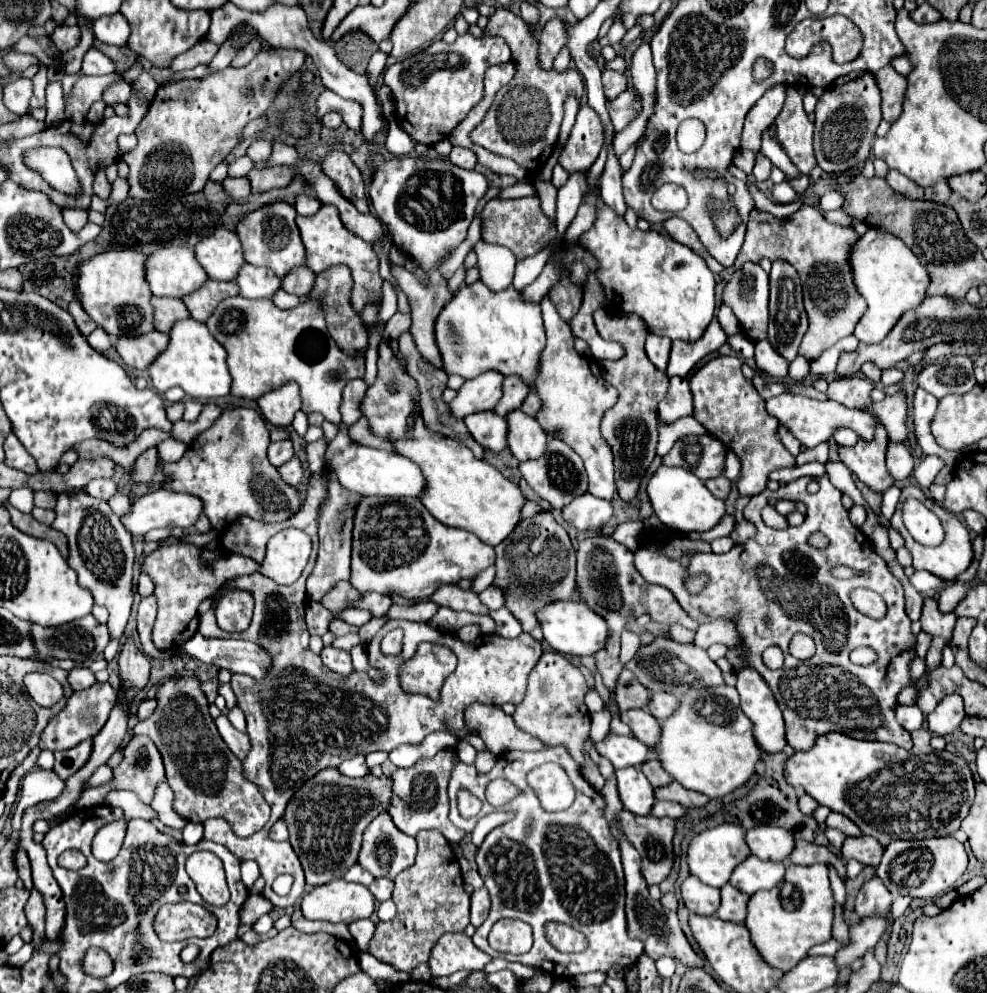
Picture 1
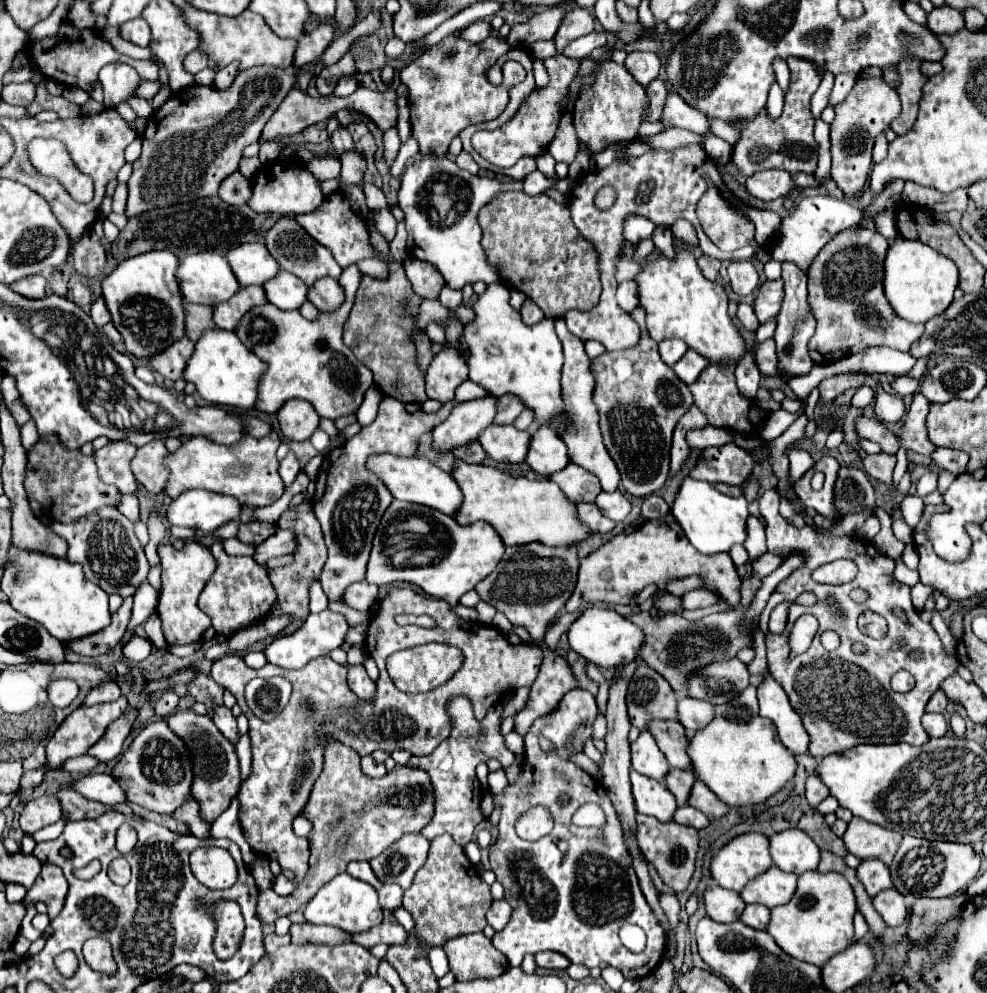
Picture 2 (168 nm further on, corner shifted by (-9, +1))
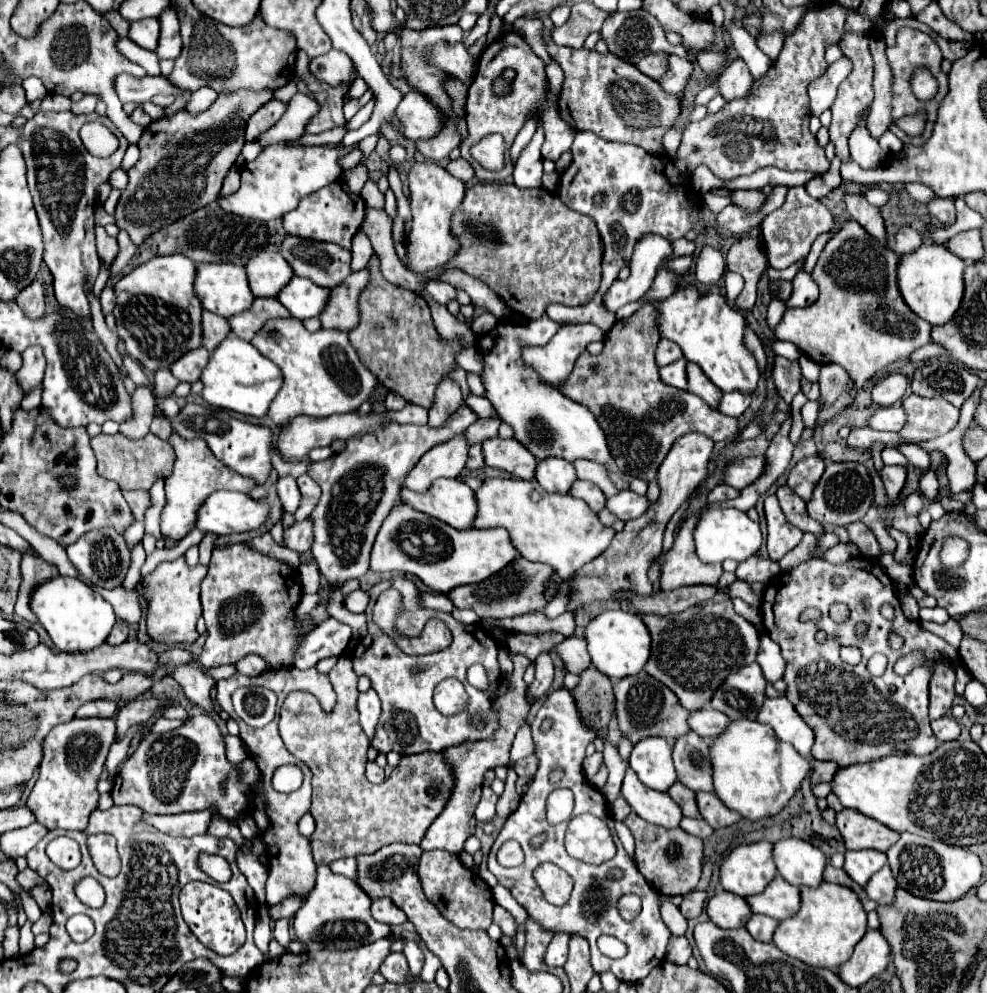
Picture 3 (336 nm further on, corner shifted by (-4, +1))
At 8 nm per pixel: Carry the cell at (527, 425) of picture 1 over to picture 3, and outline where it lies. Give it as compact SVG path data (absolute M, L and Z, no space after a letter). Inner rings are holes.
M546 458L536 466L536 480L546 492L568 494L570 486L576 482L576 470L562 458Z

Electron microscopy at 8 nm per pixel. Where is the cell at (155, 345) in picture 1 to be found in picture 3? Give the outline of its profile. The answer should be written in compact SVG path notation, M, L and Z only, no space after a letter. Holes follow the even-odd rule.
M200 348L200 350L192 350L188 354L184 354L184 358L180 358L180 362L174 362L170 372L180 380L180 382L196 382L200 380L200 374L204 370L204 366L208 364L208 350Z

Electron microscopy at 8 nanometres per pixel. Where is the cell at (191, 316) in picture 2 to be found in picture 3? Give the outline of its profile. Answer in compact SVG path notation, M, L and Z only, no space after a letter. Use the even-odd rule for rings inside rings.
M204 310L204 318L202 318L202 326L204 326L204 348L208 352L214 352L216 346L228 338L232 334L230 330L230 324L226 318L218 316L218 314L212 314L208 310Z

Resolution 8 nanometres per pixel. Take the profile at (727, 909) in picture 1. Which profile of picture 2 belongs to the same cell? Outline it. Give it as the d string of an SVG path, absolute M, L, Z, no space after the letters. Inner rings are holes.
M747 904L739 920L755 930L765 930L769 922L769 908L761 904Z

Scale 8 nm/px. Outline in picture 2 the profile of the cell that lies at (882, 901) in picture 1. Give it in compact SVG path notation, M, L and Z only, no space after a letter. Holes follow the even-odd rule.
M863 860L861 866L857 868L857 876L863 882L863 886L871 898L875 898L881 890L893 888L889 868L877 860Z

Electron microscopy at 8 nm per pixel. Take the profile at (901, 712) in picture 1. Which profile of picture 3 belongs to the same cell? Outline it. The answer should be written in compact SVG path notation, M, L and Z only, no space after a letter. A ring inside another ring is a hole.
M950 716L932 720L932 730L934 730L934 734L936 734L936 738L940 742L958 740L958 736L960 736L960 724L954 718L950 718Z

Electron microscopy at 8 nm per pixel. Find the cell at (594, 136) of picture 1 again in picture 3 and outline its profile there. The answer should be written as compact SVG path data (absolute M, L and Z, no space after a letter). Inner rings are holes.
M548 42L548 52L552 58L558 60L558 64L564 70L564 84L558 96L558 110L564 122L572 126L574 130L590 130L596 136L610 140L610 142L624 142L624 144L634 144L644 148L648 154L654 156L666 156L662 148L662 138L664 132L670 130L678 116L680 116L680 106L682 106L682 92L678 94L668 94L660 86L658 80L652 80L644 76L634 64L624 62L622 58L616 58L614 54L598 54L596 50L572 50L564 46L556 46L554 42Z

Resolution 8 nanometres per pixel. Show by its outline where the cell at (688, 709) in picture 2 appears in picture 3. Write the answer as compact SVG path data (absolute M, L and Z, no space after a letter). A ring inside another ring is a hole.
M704 708L704 710L692 712L688 718L688 724L704 740L712 742L714 738L718 738L726 730L726 726L730 724L730 718L726 714L720 714L714 708Z

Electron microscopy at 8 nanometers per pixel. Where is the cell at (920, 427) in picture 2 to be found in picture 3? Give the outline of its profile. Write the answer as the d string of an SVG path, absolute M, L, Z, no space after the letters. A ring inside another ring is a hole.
M888 406L888 408L878 408L870 420L868 426L874 430L890 430L896 432L904 426L906 418L904 418L904 410L900 406Z

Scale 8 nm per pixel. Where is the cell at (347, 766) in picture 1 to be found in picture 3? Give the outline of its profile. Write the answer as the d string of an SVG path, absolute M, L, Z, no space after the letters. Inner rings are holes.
M368 762L368 766L366 766L366 778L368 778L372 784L384 782L384 768L380 768L376 762Z

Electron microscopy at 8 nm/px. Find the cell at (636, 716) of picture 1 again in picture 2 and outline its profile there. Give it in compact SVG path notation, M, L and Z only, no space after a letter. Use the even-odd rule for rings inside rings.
M653 718L647 724L647 730L653 734L657 746L665 754L671 768L691 768L691 762L685 754L687 736L683 726L677 720L657 720Z

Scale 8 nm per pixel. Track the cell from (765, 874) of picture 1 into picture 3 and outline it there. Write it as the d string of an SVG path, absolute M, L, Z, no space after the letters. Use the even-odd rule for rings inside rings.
M776 876L764 894L756 894L756 898L746 898L754 914L764 914L774 920L786 920L800 910L800 888L788 886L780 876Z

